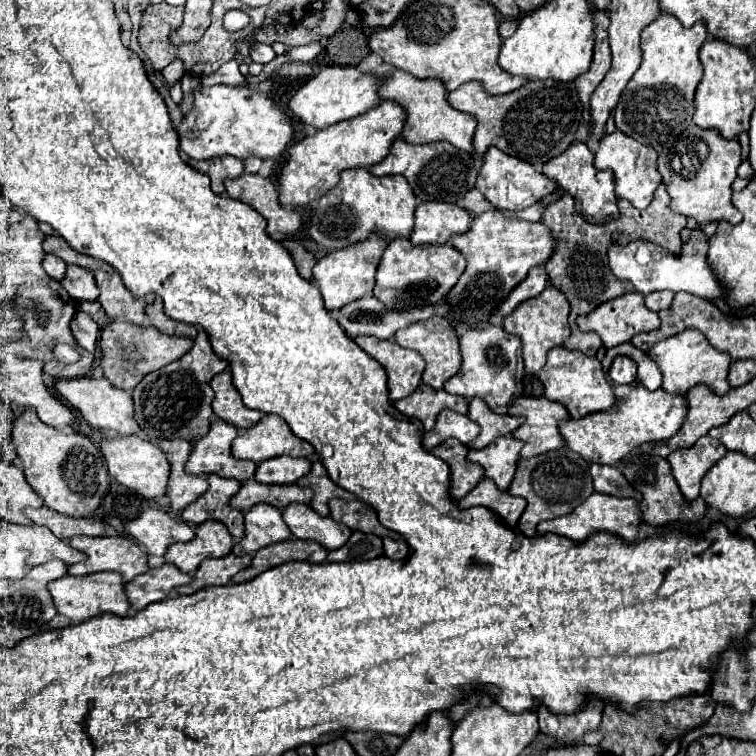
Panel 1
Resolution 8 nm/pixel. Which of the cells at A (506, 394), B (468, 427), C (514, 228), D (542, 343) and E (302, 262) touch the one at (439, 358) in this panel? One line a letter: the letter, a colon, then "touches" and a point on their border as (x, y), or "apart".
A: touches (460, 364)
B: apart
C: touches (452, 325)
D: apart
E: apart

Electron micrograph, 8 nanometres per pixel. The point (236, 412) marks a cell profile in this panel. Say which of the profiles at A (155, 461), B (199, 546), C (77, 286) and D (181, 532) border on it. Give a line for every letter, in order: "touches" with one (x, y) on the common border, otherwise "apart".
A: apart
B: apart
C: apart
D: apart

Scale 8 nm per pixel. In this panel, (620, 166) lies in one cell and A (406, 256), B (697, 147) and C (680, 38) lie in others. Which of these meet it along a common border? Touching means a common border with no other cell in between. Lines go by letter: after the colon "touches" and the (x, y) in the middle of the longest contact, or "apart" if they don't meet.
A: apart
B: touches (657, 166)
C: touches (635, 139)

